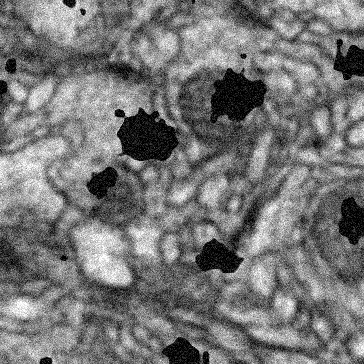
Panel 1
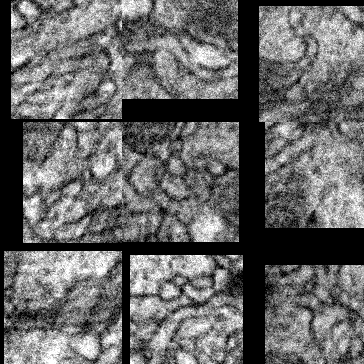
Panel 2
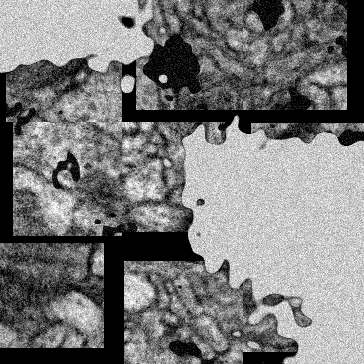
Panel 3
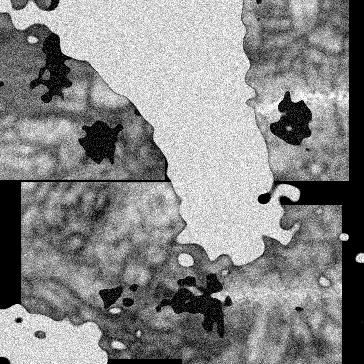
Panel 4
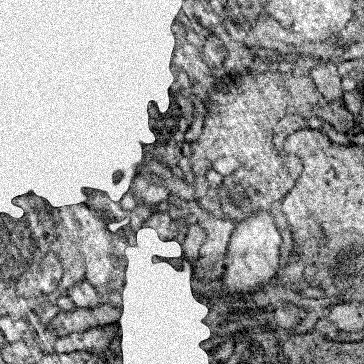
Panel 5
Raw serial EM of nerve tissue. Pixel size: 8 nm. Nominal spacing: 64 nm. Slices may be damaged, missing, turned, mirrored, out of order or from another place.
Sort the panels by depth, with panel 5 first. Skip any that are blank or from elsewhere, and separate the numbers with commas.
5, 1, 2, 4, 3

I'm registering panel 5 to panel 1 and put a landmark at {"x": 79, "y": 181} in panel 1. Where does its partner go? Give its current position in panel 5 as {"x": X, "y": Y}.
{"x": 273, "y": 181}

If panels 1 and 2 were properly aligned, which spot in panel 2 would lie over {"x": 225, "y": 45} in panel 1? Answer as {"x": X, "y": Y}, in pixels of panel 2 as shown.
{"x": 272, "y": 324}

